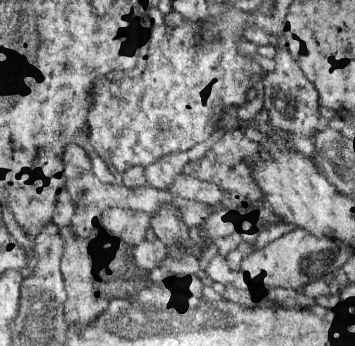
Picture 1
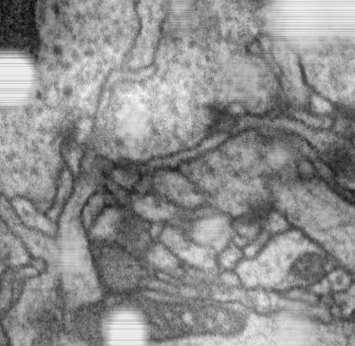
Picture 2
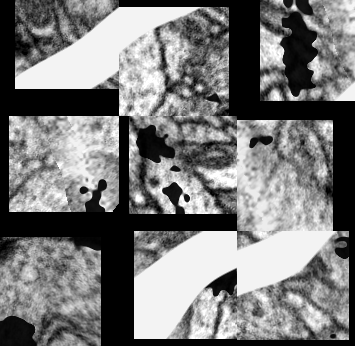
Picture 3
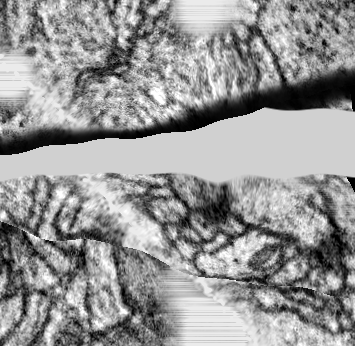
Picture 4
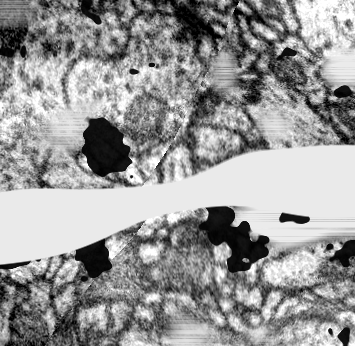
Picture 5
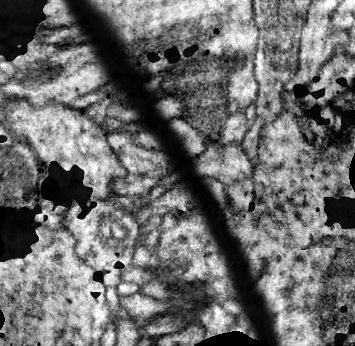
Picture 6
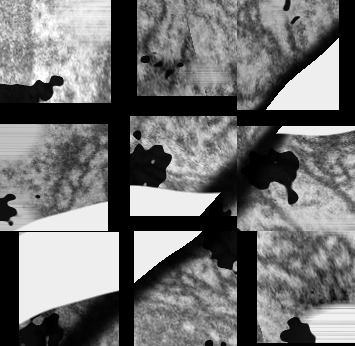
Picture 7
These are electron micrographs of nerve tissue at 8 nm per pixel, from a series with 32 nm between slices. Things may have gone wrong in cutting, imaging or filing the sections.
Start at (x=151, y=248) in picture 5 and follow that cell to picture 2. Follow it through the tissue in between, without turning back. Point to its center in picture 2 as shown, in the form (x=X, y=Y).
(x=160, y=258)

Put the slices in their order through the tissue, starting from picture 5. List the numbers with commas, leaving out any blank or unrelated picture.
5, 6, 1, 3, 4, 2, 7

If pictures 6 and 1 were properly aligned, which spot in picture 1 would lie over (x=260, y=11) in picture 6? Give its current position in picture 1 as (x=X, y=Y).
(x=60, y=339)

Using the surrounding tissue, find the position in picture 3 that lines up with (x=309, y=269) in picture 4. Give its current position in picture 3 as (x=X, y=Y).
(x=179, y=124)

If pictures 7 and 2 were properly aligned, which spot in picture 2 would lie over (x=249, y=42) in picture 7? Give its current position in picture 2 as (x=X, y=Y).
(x=261, y=71)

